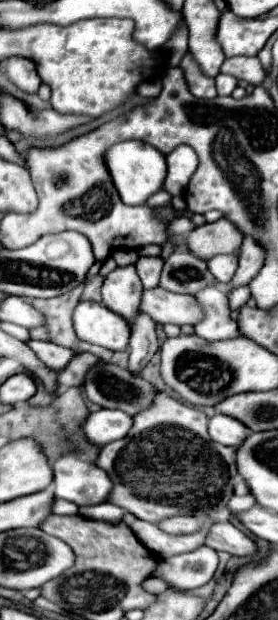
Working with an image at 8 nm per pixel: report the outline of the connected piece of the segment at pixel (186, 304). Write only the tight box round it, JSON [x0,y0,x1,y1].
[140,287,202,327]

